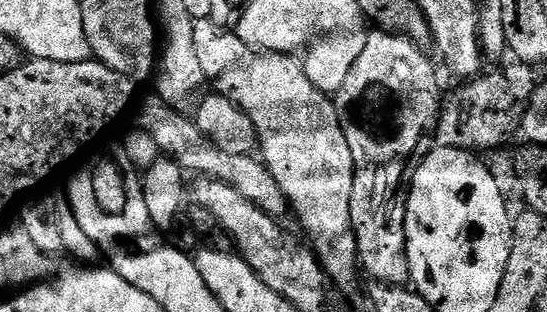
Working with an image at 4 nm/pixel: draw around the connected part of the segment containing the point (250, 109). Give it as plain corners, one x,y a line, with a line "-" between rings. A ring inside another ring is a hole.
209,18
207,20
197,20
194,23
194,50
198,54
198,62
202,65
202,74
205,81
209,85
213,84
216,87
213,89
219,95
230,98
230,102
237,104
248,115
250,122
254,122
258,152
264,161
264,165
268,167
270,174
274,174
274,182
278,182
282,194
288,199
289,209
294,213
294,216
296,212
297,218
300,219
305,234
309,236
307,239
315,251
316,259
320,261
320,265
324,268
324,273
332,279
333,284
340,289
341,293
348,294
348,291
356,284
356,272
358,273
356,235
352,233
352,219
350,218
350,196
354,194
354,170
356,167
354,166
354,158
350,154
350,146
346,142
346,134
342,134
342,126
336,113
335,103
325,93
318,91
314,86
314,82
310,82
310,78
306,78
306,70
302,70
302,66
293,56
284,56
281,52
266,52
252,48
236,37
235,31
223,32
214,21
215,19

